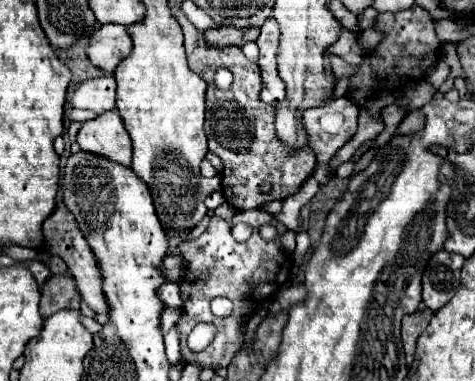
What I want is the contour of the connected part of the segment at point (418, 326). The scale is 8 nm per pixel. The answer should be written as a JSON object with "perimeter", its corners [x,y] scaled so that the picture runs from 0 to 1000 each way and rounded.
{"perimeter":[[[886,814],[886,819],[869,819],[869,824],[861,824],[861,829],[848,835],[844,877],[848,877],[848,913],[853,913],[853,929],[857,929],[857,955],[869,950],[874,898],[882,887],[882,877],[899,861],[907,829],[912,829],[907,814]]]}

